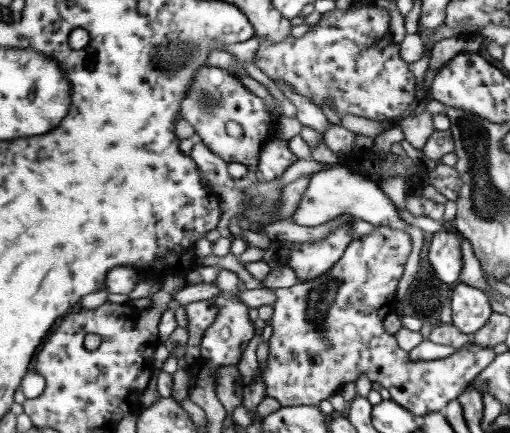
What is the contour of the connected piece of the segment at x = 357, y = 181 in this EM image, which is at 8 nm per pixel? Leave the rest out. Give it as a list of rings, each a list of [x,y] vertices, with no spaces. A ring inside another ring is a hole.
[[[340,164],[340,166],[334,166],[334,168],[328,168],[328,170],[322,170],[322,172],[318,172],[318,174],[312,174],[312,178],[310,178],[312,182],[310,182],[310,186],[308,186],[308,190],[306,190],[306,194],[304,194],[304,198],[302,198],[302,204],[300,204],[300,208],[296,210],[296,214],[292,216],[292,220],[296,220],[298,224],[302,224],[302,226],[320,226],[320,224],[326,224],[326,222],[330,222],[330,220],[334,220],[334,218],[338,218],[338,216],[354,216],[356,220],[364,220],[364,222],[370,222],[372,226],[388,226],[388,228],[396,228],[396,230],[406,230],[406,226],[410,226],[410,224],[406,224],[404,222],[404,218],[400,216],[400,210],[398,210],[398,206],[394,204],[394,200],[376,184],[376,182],[372,182],[372,180],[366,180],[364,176],[360,176],[360,174],[354,174],[348,166],[344,166],[344,164]]]

